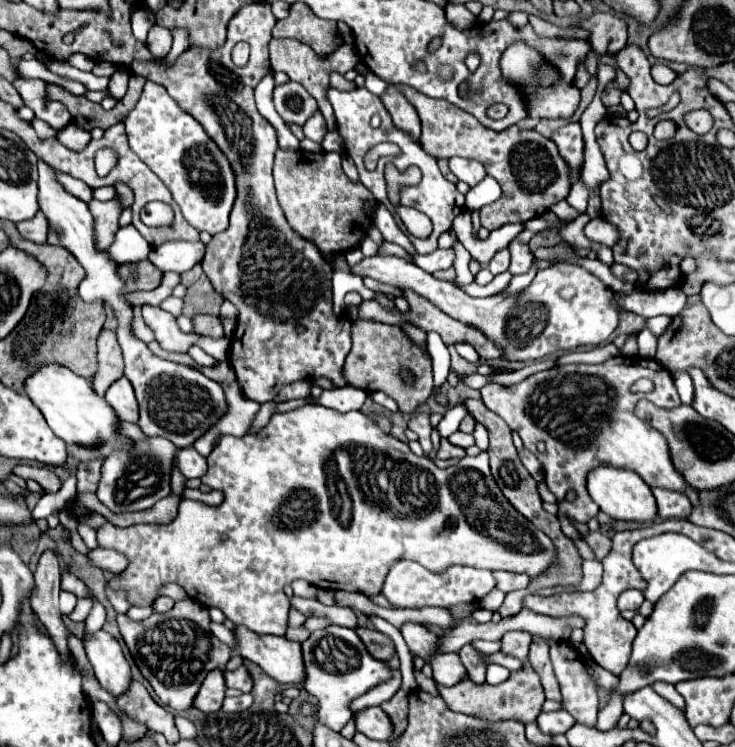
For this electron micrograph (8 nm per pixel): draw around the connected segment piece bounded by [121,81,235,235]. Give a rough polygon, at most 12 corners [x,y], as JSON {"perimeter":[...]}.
{"perimeter":[[147,81],[125,125],[187,223],[227,229],[233,169]]}

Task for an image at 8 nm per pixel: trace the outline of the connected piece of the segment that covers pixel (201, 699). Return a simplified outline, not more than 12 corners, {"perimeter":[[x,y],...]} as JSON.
{"perimeter":[[223,671],[205,677],[195,707],[203,713],[221,709],[225,697]]}

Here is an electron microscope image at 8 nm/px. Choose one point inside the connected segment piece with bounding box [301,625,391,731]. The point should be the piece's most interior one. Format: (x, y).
(337, 668)

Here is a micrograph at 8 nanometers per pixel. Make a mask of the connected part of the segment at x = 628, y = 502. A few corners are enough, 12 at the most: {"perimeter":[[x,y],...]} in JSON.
{"perimeter":[[627,469],[587,475],[591,499],[613,519],[655,519],[655,497]]}

